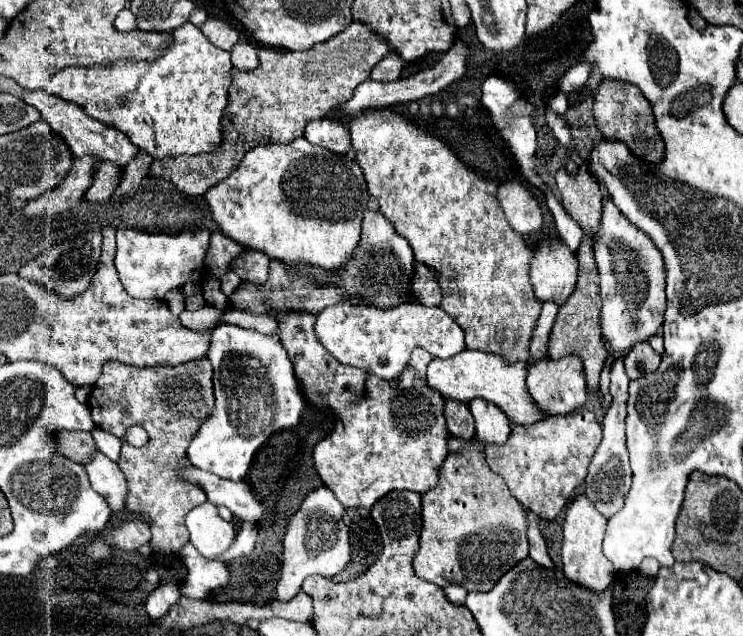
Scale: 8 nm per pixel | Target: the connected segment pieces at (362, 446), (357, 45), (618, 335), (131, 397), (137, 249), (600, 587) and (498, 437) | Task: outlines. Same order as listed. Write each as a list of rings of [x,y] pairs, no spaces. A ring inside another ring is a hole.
[[[415,349],[403,375],[399,379],[379,379],[377,375],[367,375],[365,395],[361,401],[351,403],[351,407],[339,413],[339,423],[343,431],[333,431],[329,437],[321,439],[313,449],[315,469],[319,471],[323,483],[335,493],[343,507],[365,507],[371,509],[383,495],[391,491],[431,491],[439,481],[439,469],[449,455],[447,439],[449,431],[445,427],[443,407],[445,397],[431,389],[425,379],[427,365],[435,359],[431,353]]]
[[[351,23],[345,31],[331,37],[325,43],[319,43],[311,47],[309,51],[277,51],[271,47],[259,47],[259,67],[253,71],[239,71],[231,69],[233,83],[229,87],[229,99],[227,107],[223,109],[223,143],[211,151],[209,155],[179,155],[179,157],[167,157],[167,159],[155,159],[149,165],[149,175],[167,179],[175,183],[183,193],[187,195],[203,195],[211,185],[223,181],[243,159],[247,151],[251,151],[257,145],[267,143],[291,143],[299,137],[303,137],[305,125],[311,119],[323,119],[329,111],[333,111],[337,105],[351,99],[355,87],[369,79],[371,69],[389,53],[389,45],[379,39],[369,27],[361,23]]]
[[[611,197],[603,201],[603,217],[599,231],[593,235],[593,255],[595,263],[599,267],[599,285],[601,285],[601,335],[603,341],[609,345],[611,355],[607,359],[607,365],[611,367],[617,359],[623,359],[629,355],[631,347],[639,341],[649,341],[661,327],[663,323],[663,313],[665,313],[665,267],[663,267],[663,257],[661,251],[647,239],[643,231],[639,231],[635,225],[631,225],[615,207]]]
[[[205,357],[183,363],[183,365],[175,365],[175,367],[143,367],[143,369],[133,367],[133,365],[125,365],[119,361],[107,361],[103,365],[99,379],[93,383],[93,389],[89,395],[91,417],[99,429],[113,433],[117,437],[123,437],[127,427],[141,425],[149,433],[149,441],[143,447],[131,447],[129,443],[123,443],[121,455],[119,455],[119,469],[125,473],[127,489],[129,489],[125,507],[131,513],[141,515],[149,521],[151,535],[153,535],[149,545],[153,547],[155,553],[161,553],[161,555],[173,555],[183,545],[189,543],[189,531],[185,527],[185,517],[193,507],[201,505],[207,499],[203,489],[181,481],[177,477],[177,471],[181,471],[183,467],[189,467],[187,447],[191,443],[191,437],[195,437],[203,419],[211,413],[211,407],[213,407],[213,381],[211,381],[211,377],[213,377],[213,369]]]
[[[119,229],[115,269],[123,289],[129,291],[133,298],[162,300],[167,291],[179,289],[191,279],[203,279],[209,237],[211,231],[181,231],[179,235],[163,235],[143,233],[137,229]]]
[[[579,495],[567,507],[565,523],[563,523],[563,547],[561,547],[563,575],[571,579],[573,583],[581,585],[583,589],[589,589],[595,593],[603,593],[611,585],[613,575],[615,575],[613,563],[601,551],[605,525],[607,525],[607,519],[595,509],[595,505],[585,495]]]
[[[473,399],[469,403],[471,415],[475,417],[475,429],[477,429],[477,439],[483,443],[491,445],[503,445],[509,439],[511,433],[511,423],[495,407],[495,403],[487,403],[485,399]]]

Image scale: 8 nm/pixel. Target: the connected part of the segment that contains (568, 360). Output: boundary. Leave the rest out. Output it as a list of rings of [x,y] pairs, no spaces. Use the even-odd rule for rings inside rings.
[[[567,355],[557,361],[553,359],[543,359],[537,361],[529,367],[527,375],[527,389],[533,397],[535,403],[539,403],[541,409],[549,411],[551,415],[567,415],[577,409],[581,409],[587,403],[587,381],[585,381],[585,371],[583,371],[583,361],[579,357]]]

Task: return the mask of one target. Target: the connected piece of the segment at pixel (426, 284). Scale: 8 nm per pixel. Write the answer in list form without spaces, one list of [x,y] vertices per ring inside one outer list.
[[[421,263],[421,269],[415,273],[415,279],[411,281],[413,295],[421,305],[439,305],[441,303],[441,287],[435,277],[437,277],[437,273],[433,269],[429,269],[425,263]]]

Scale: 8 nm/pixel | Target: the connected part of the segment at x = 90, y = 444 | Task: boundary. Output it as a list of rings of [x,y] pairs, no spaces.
[[[59,431],[55,441],[59,455],[75,463],[87,463],[91,451],[95,451],[95,441],[91,433],[85,431]]]

